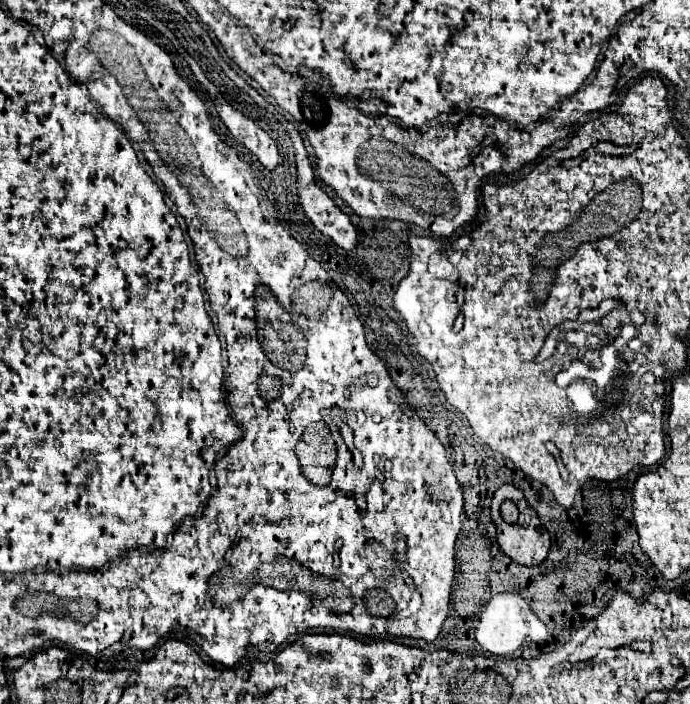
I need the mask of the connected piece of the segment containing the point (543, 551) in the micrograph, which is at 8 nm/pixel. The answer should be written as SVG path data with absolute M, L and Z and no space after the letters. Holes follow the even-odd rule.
M502 485L502 487L494 493L494 499L492 499L492 519L494 519L494 525L496 525L496 529L498 529L498 545L500 545L500 549L502 549L512 561L516 561L516 563L520 563L520 565L534 567L534 565L540 565L540 563L548 557L548 551L550 551L550 535L548 535L548 531L542 527L536 511L526 503L526 499L524 499L524 495L522 495L522 491L520 491L518 487L514 487L514 485ZM506 499L514 501L514 503L518 505L518 509L520 509L520 517L518 517L518 523L516 523L516 525L508 525L508 523L504 523L502 517L500 517L500 505L502 505Z

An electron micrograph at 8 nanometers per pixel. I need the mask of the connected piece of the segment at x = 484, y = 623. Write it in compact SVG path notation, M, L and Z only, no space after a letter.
M498 593L486 605L480 616L480 625L476 629L478 645L494 657L512 655L524 643L544 643L548 637L546 625L532 613L528 603L520 593Z

